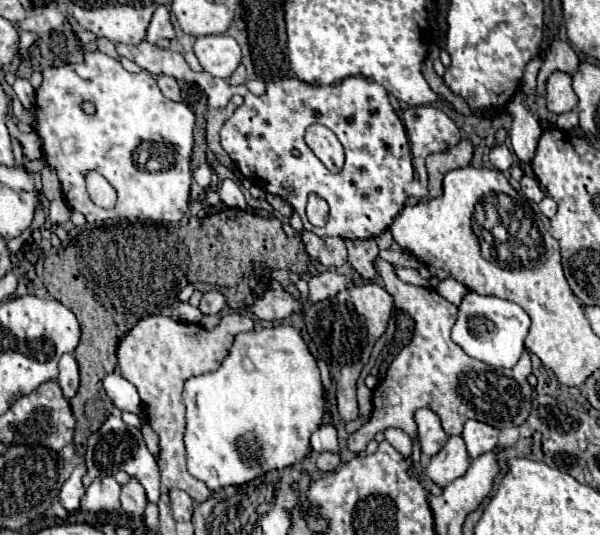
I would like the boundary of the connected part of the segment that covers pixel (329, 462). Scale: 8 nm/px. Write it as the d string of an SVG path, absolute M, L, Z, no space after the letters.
M321 452L317 458L317 466L321 472L335 470L339 464L341 464L341 460L339 460L339 454L335 454L335 452Z

